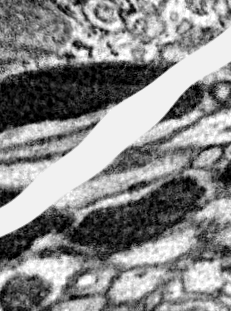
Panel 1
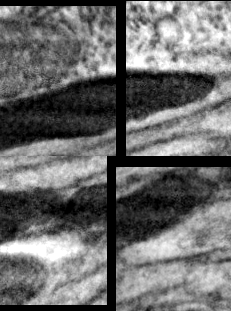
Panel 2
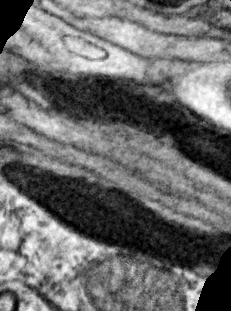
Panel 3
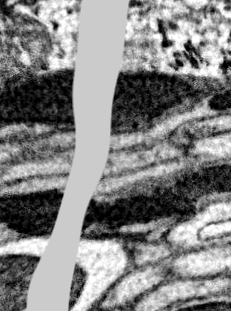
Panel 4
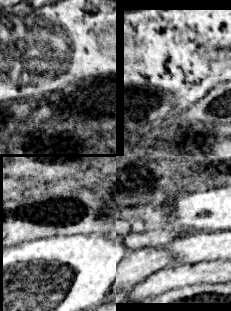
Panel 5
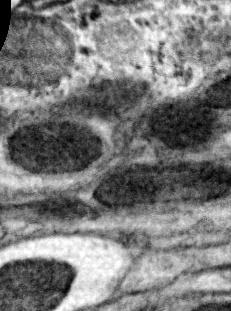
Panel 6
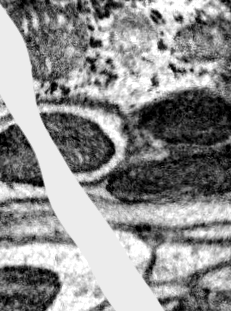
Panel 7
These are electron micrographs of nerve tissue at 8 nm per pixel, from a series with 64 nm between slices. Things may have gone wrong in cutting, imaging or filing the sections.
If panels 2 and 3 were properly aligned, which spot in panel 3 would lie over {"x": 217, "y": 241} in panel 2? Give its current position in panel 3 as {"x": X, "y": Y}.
{"x": 72, "y": 37}

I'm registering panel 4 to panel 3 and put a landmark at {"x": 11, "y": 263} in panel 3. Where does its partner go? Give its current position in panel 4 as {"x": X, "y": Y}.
{"x": 160, "y": 10}

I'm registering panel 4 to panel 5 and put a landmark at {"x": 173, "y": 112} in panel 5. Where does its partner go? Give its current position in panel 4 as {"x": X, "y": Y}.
{"x": 181, "y": 104}

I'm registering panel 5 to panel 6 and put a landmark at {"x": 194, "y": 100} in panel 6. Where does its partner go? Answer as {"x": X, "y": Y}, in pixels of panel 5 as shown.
{"x": 202, "y": 110}

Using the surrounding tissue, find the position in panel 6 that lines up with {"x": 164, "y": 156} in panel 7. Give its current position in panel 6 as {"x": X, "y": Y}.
{"x": 155, "y": 161}

